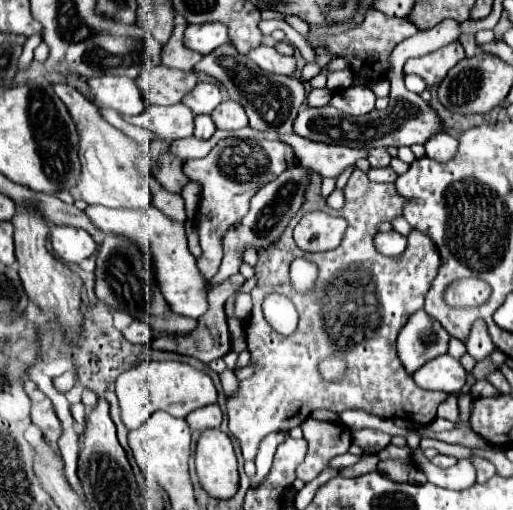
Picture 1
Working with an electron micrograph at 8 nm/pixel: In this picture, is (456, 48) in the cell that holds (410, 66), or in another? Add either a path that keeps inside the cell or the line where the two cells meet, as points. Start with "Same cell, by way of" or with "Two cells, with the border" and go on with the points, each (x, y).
Same cell, by way of (437, 61)

